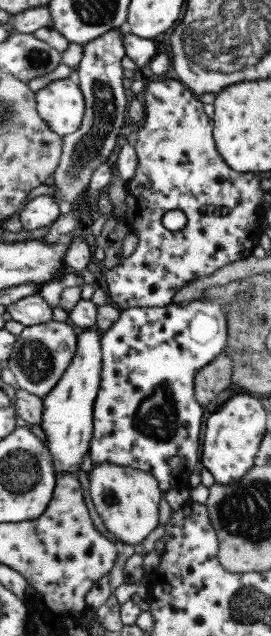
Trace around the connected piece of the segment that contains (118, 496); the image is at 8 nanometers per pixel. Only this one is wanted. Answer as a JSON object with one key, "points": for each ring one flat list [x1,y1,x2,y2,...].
{"points":[[101,463,93,466,89,480,92,503,107,530,125,545,141,544,157,526,157,504,161,492,155,477,130,466]]}

